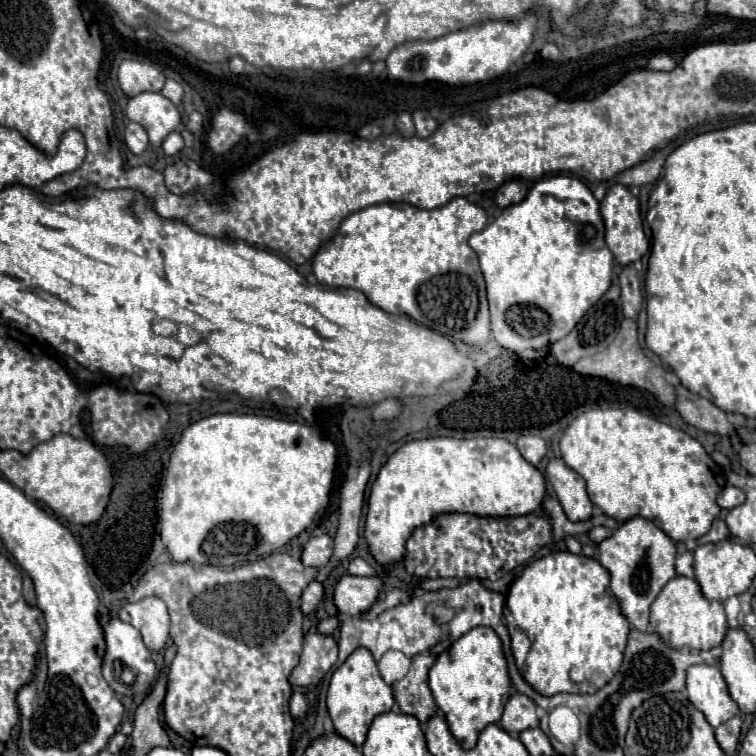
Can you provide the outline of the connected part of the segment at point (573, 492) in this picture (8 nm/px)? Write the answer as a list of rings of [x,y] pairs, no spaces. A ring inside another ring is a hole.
[[[554,458],[546,466],[546,476],[552,482],[552,488],[566,512],[566,516],[572,522],[588,520],[592,516],[592,502],[586,494],[584,478],[570,470],[562,458]]]

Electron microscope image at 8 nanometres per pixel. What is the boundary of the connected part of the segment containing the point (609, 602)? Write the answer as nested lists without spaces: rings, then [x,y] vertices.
[[[568,550],[550,552],[530,562],[522,576],[514,580],[506,596],[506,626],[512,638],[512,654],[524,680],[544,696],[558,692],[594,694],[618,672],[630,632],[630,624],[620,610],[620,602],[610,592],[610,574],[594,558]]]

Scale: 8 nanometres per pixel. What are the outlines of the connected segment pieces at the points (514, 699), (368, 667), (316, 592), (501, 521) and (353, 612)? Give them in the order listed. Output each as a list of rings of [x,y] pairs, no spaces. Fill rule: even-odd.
[[[516,692],[510,696],[510,700],[504,706],[504,714],[500,718],[500,726],[510,732],[518,734],[528,728],[536,728],[540,724],[536,716],[536,704],[532,698],[526,698],[524,694]]]
[[[360,646],[332,674],[332,680],[328,686],[328,712],[330,712],[330,718],[334,722],[336,732],[340,736],[348,738],[352,744],[362,746],[362,742],[366,740],[366,730],[370,728],[370,722],[378,714],[390,710],[392,704],[394,704],[392,688],[382,680],[378,666],[376,666],[376,660],[370,654],[370,650]]]
[[[313,580],[303,591],[300,598],[300,600],[302,600],[300,607],[303,614],[313,612],[322,601],[323,596],[323,585],[320,582]]]
[[[446,512],[438,514],[430,524],[412,532],[406,542],[404,566],[410,576],[420,578],[502,578],[516,566],[528,562],[542,546],[552,542],[552,526],[548,516],[532,512],[526,516],[476,516]]]
[[[346,574],[340,578],[334,590],[334,604],[338,612],[348,612],[350,616],[358,616],[368,612],[370,606],[378,598],[378,590],[382,586],[382,578],[360,578]]]

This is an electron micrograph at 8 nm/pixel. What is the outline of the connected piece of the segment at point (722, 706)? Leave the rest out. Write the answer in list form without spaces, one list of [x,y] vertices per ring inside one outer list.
[[[694,664],[688,668],[686,694],[690,692],[690,702],[706,716],[712,728],[740,714],[738,704],[730,698],[726,680],[718,666]]]

